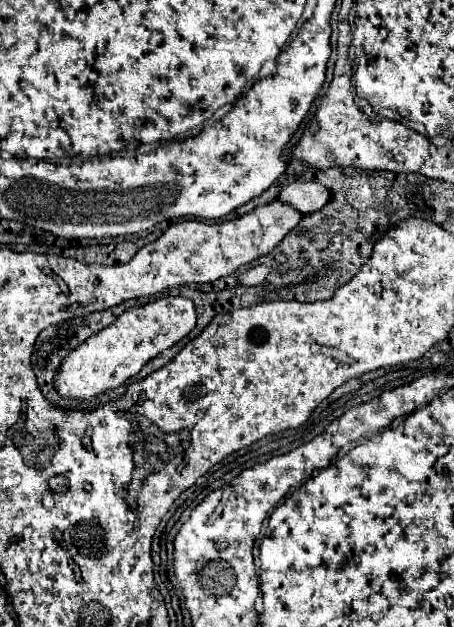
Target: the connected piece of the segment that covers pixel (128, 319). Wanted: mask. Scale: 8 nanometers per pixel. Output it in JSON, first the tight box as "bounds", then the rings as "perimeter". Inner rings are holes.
{"bounds":[54,296,196,402],"perimeter":[[[162,296],[144,306],[130,308],[116,318],[108,328],[100,330],[96,336],[90,336],[72,350],[58,366],[54,376],[54,390],[64,400],[92,402],[100,394],[122,386],[130,376],[138,374],[140,368],[158,356],[162,350],[174,346],[196,326],[194,302],[184,296]]]}

